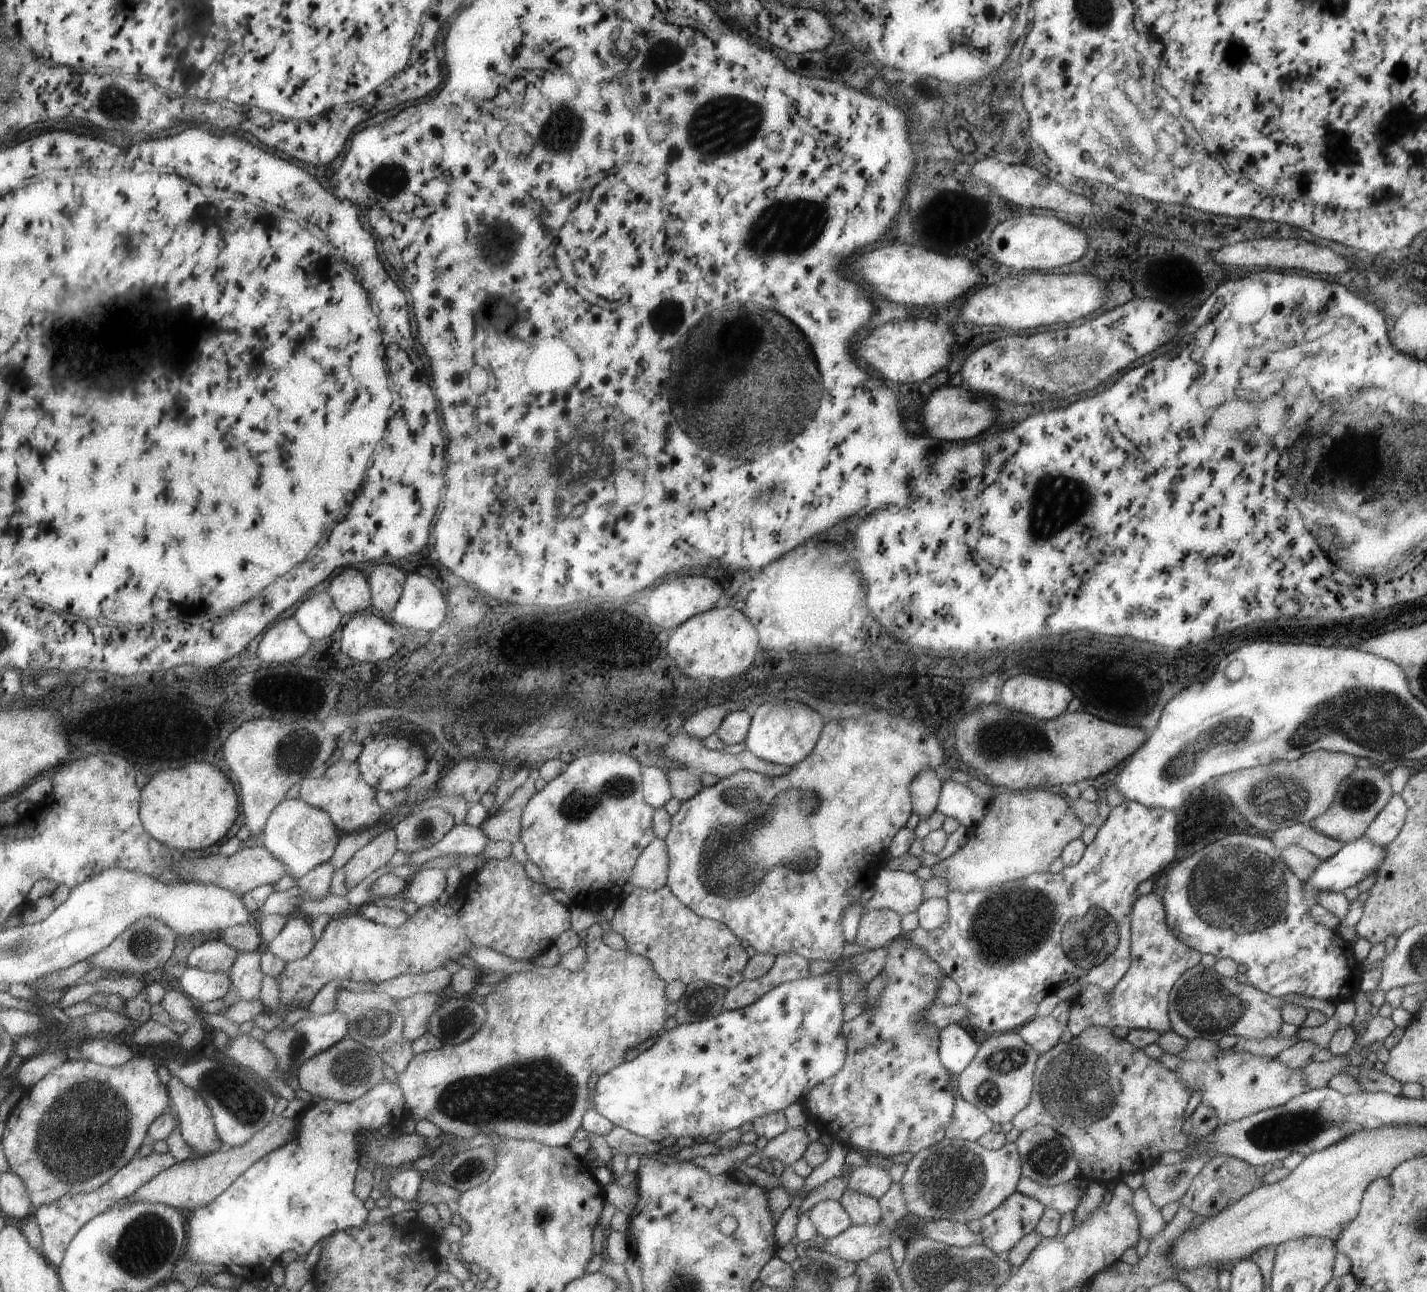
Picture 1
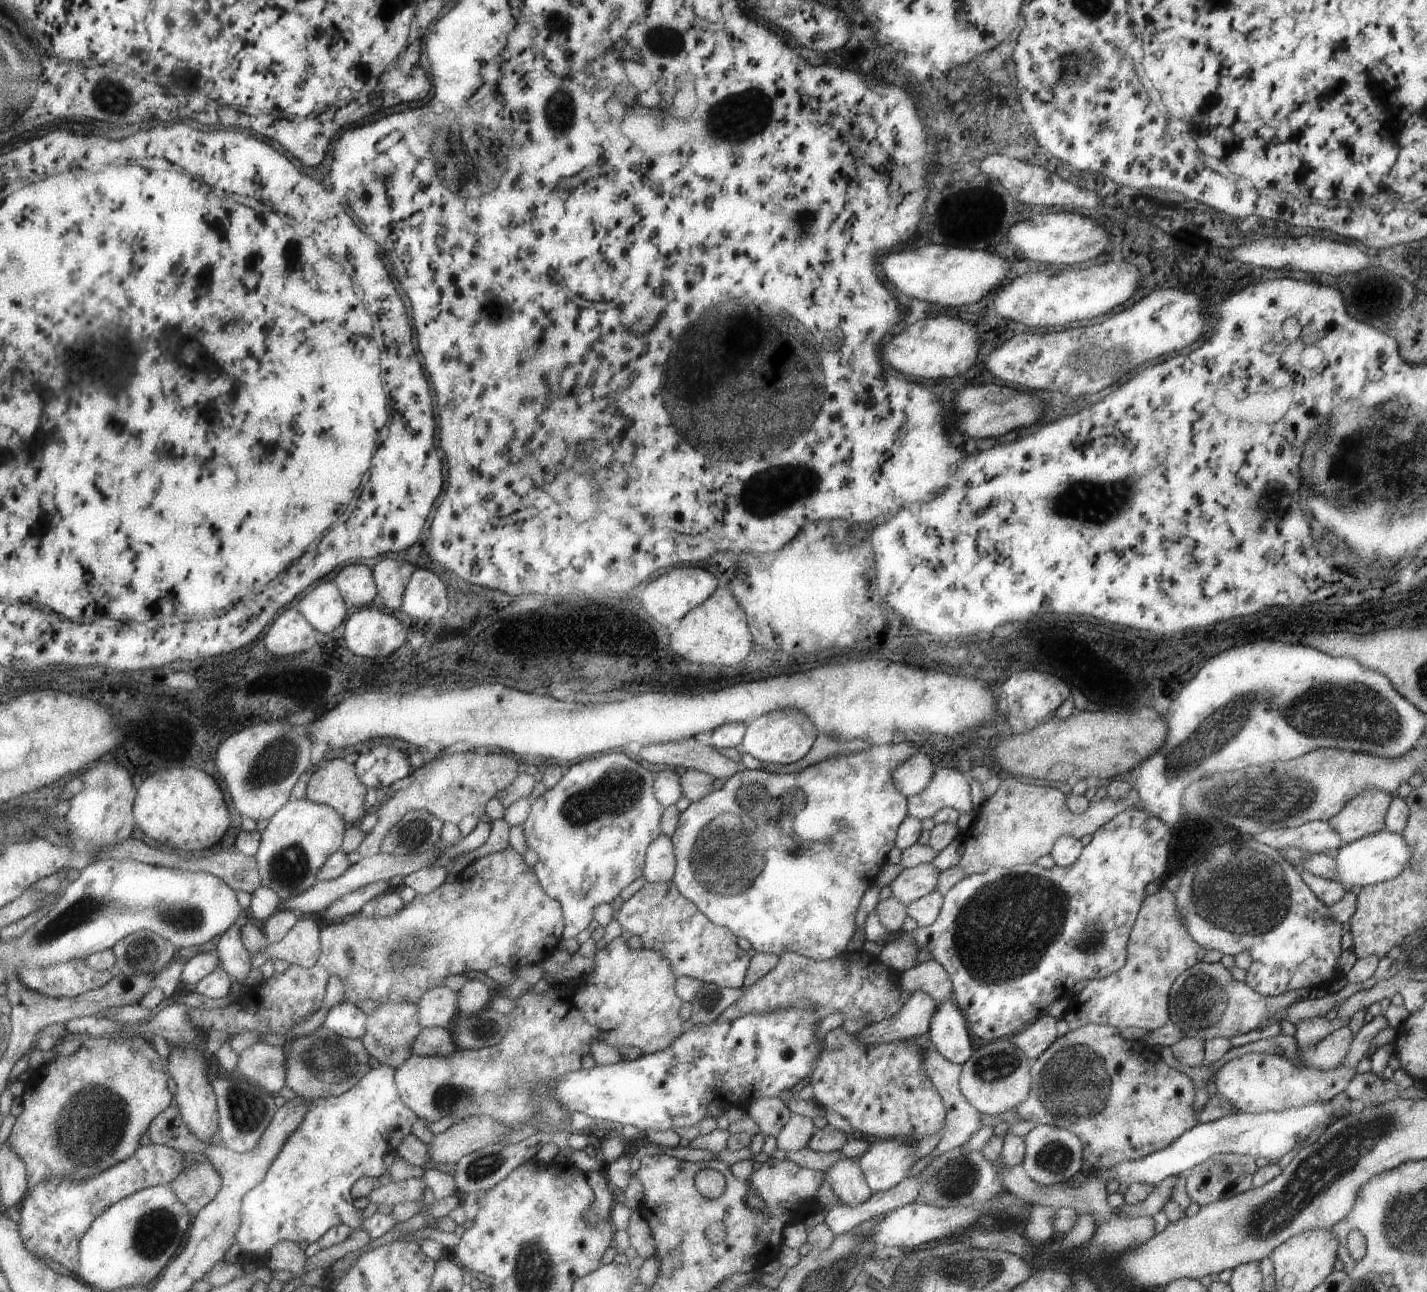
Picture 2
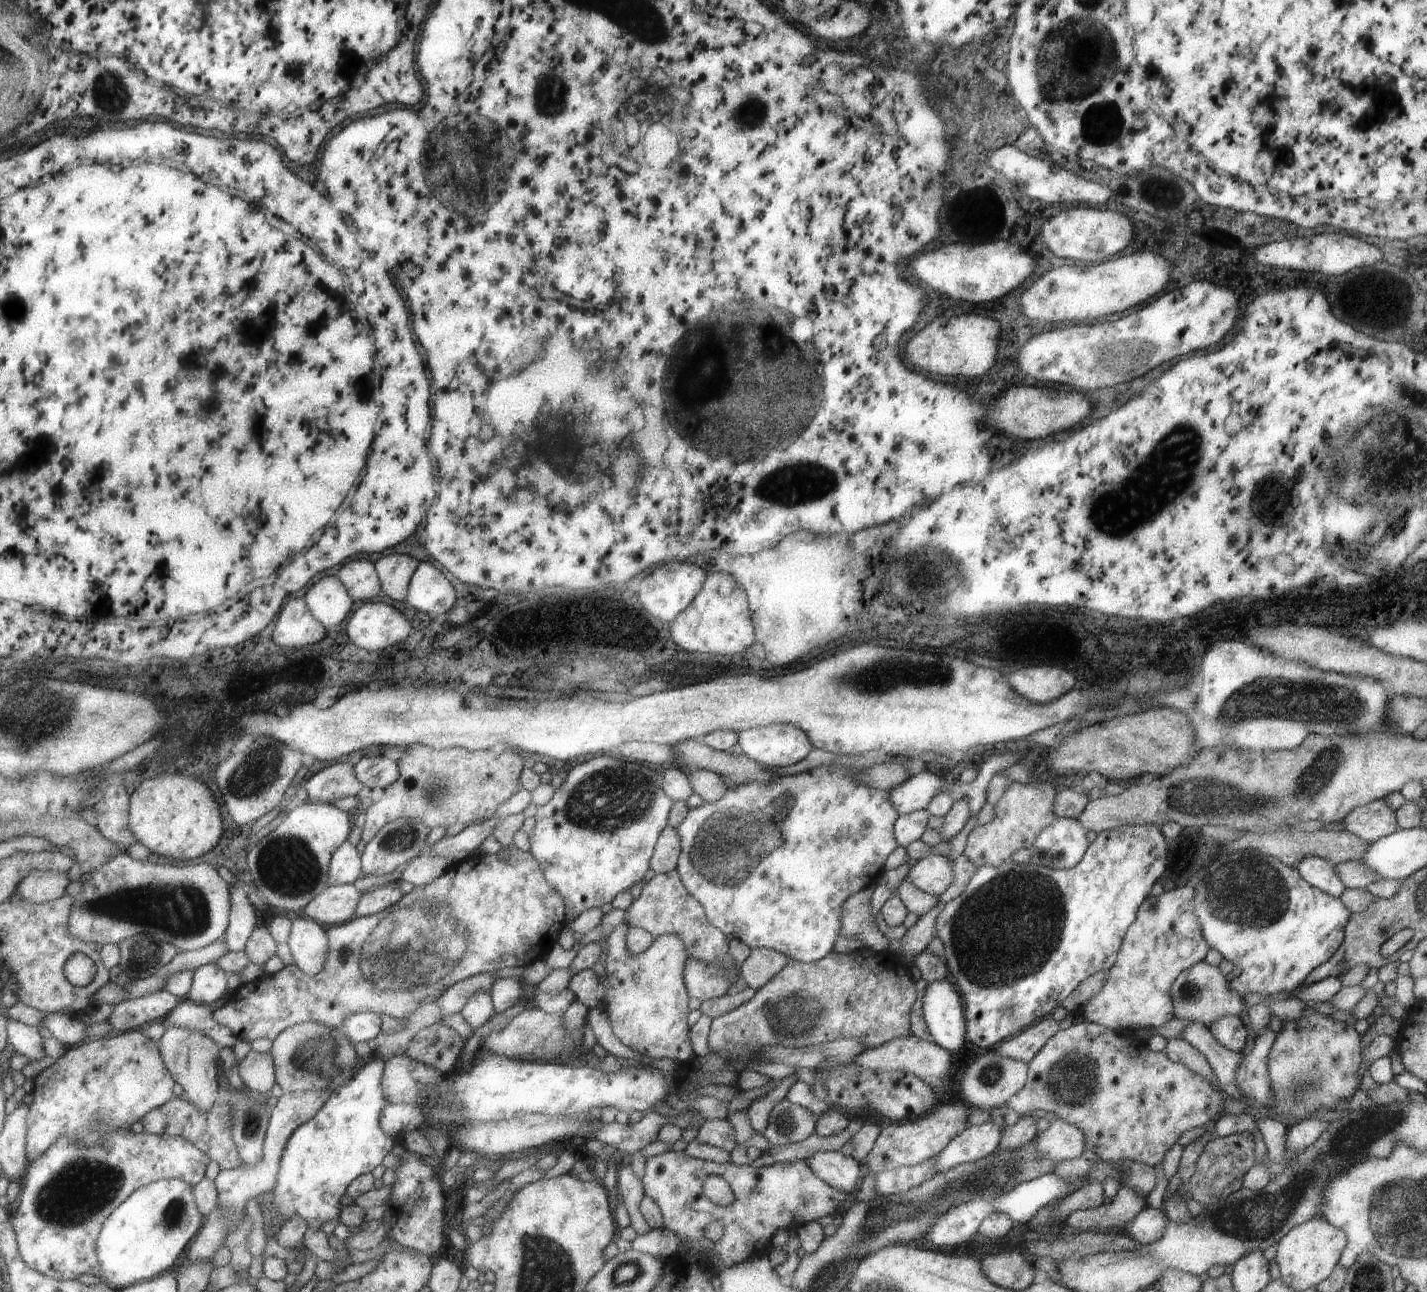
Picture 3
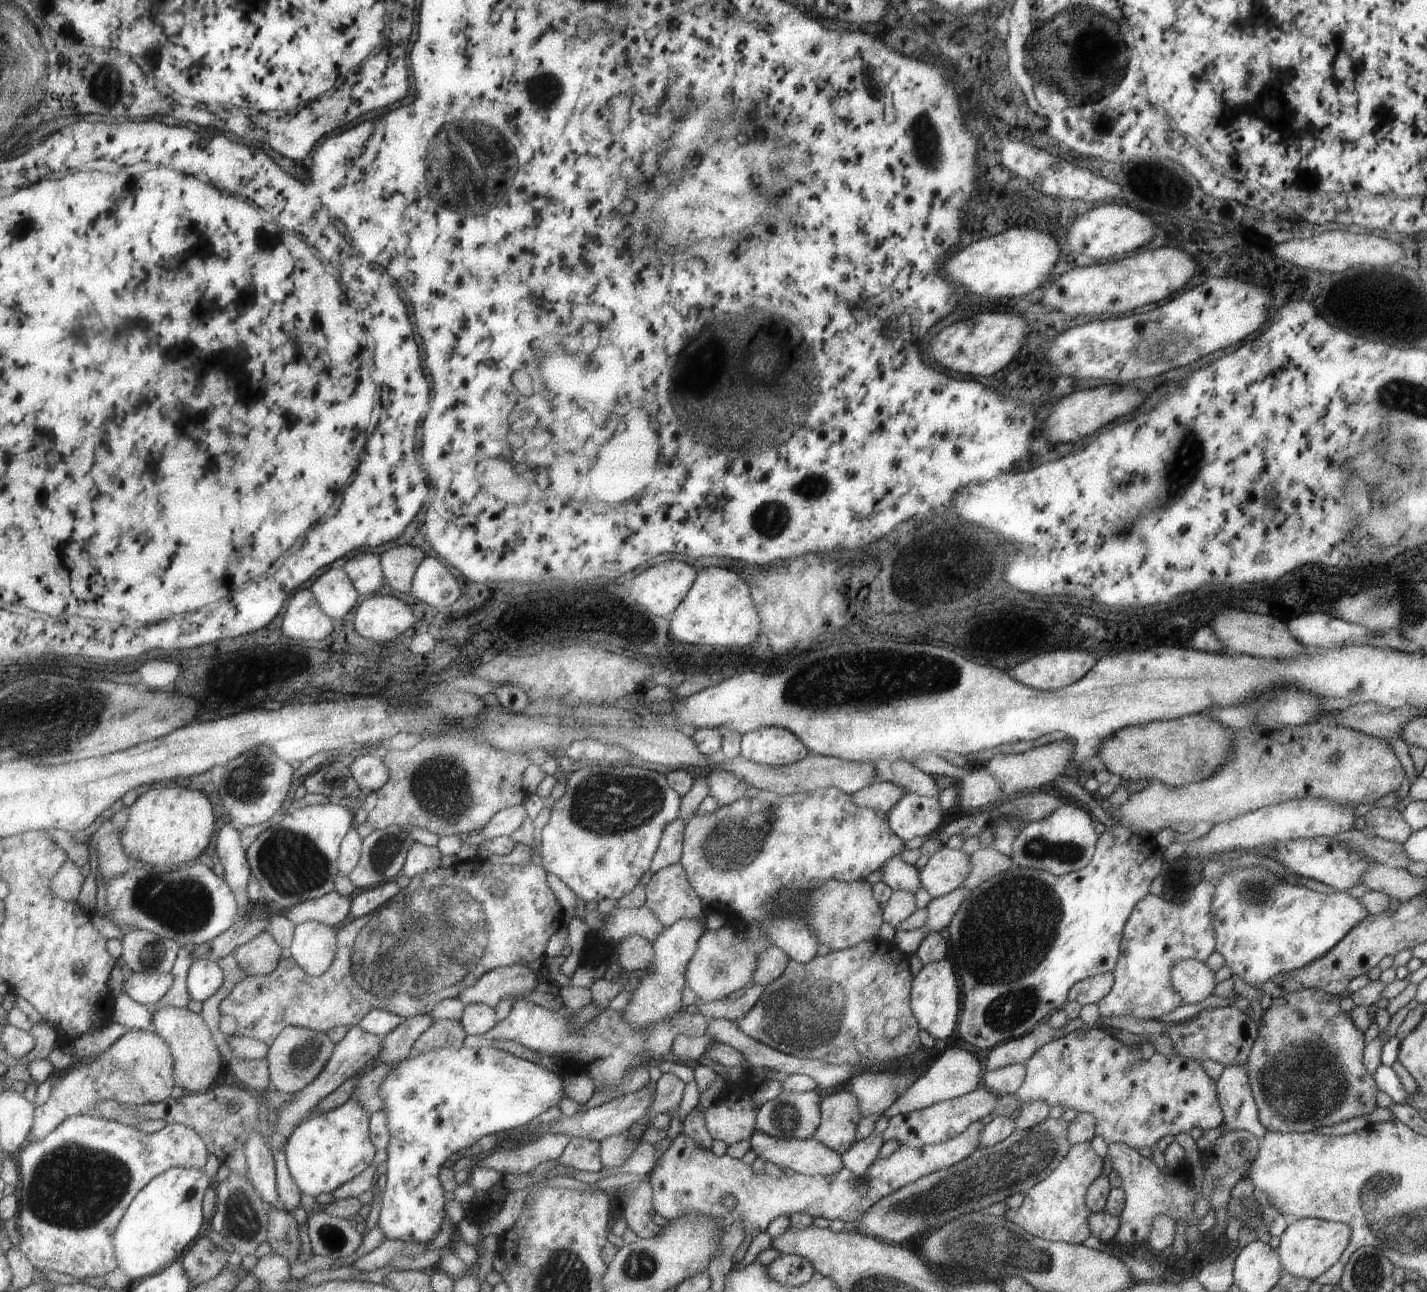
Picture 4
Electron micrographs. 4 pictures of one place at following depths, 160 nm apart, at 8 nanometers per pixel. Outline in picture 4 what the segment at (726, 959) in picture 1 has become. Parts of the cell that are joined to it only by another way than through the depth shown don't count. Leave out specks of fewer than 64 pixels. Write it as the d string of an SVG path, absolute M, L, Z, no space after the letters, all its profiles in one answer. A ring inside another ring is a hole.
M680 862L655 871L644 885L644 893L644 905L664 928L682 918L694 918L705 927L700 896L689 884Z

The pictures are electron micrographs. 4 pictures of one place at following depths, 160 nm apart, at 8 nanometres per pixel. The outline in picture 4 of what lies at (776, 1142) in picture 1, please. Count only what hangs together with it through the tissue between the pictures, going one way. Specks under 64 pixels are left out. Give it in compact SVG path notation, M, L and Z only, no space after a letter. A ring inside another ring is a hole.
M818 1090L781 1091L756 1110L757 1129L775 1138L811 1139L820 1123Z

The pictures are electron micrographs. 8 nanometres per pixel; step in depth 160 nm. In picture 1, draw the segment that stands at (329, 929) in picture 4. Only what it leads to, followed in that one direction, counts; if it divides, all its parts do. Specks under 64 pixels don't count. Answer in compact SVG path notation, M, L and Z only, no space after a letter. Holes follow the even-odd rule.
M290 916L283 932L268 943L271 953L282 959L286 964L298 961L312 953L315 948L315 934L305 916Z

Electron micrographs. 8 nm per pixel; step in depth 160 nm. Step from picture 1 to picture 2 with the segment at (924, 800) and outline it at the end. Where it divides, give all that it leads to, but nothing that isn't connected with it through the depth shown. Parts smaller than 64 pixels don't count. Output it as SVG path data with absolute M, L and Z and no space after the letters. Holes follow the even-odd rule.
M913 753L891 773L893 786L905 797L921 792L933 774L935 765L927 756Z

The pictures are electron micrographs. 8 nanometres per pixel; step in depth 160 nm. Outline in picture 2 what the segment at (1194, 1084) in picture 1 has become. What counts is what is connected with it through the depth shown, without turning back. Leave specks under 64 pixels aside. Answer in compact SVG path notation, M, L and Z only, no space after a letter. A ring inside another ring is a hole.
M1244 1053L1225 1062L1216 1074L1216 1092L1233 1104L1235 1110L1246 1113L1282 1111L1309 1103L1325 1102L1343 1092L1356 1075L1353 1067L1337 1067L1320 1071L1298 1067L1284 1056L1267 1053Z

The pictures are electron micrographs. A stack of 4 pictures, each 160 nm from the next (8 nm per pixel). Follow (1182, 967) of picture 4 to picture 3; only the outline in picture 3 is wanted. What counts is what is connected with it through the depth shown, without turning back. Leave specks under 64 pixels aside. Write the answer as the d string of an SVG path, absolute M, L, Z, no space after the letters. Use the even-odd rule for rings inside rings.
M1201 960L1192 967L1182 970L1171 983L1170 995L1174 1016L1179 1019L1193 1020L1203 1023L1207 1028L1211 1023L1223 1015L1233 1015L1240 1018L1240 1012L1245 1011L1242 995L1233 994L1229 990L1228 982L1219 968Z

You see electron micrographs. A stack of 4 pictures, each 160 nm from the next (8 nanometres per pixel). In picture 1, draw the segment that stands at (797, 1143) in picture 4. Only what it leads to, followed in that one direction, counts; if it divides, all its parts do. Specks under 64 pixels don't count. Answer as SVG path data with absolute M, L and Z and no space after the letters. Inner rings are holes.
M844 1189L838 1201L853 1225L872 1225L881 1219L879 1204L875 1197Z

